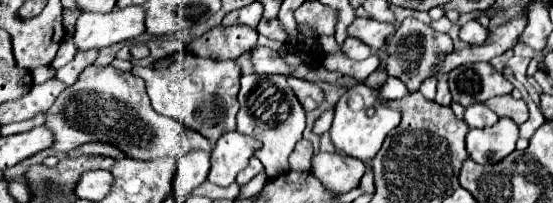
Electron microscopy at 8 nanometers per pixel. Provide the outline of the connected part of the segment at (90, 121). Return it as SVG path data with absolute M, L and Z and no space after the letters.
M94 64L88 66L78 76L78 80L70 88L66 88L56 98L56 102L50 106L50 110L46 112L44 126L50 126L50 130L54 134L54 146L52 148L58 152L70 152L76 146L80 146L84 142L92 142L92 140L112 142L118 148L122 148L128 156L140 158L140 160L152 160L152 158L160 158L160 156L182 158L184 154L188 154L194 148L204 148L204 150L212 148L208 138L204 138L202 134L188 130L180 122L176 122L174 118L166 118L166 116L154 112L154 108L150 106L150 98L146 94L142 78L134 76L132 72L116 70L114 66L94 66Z

